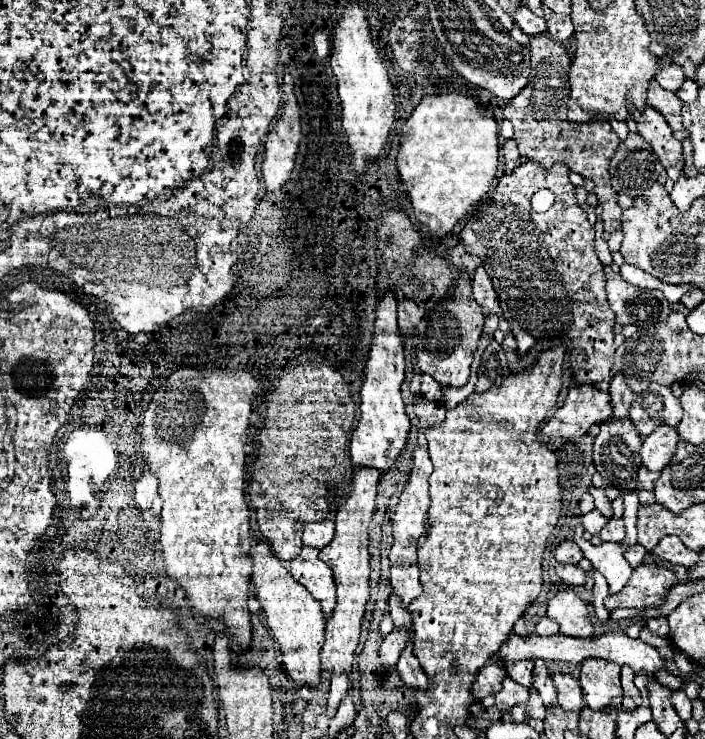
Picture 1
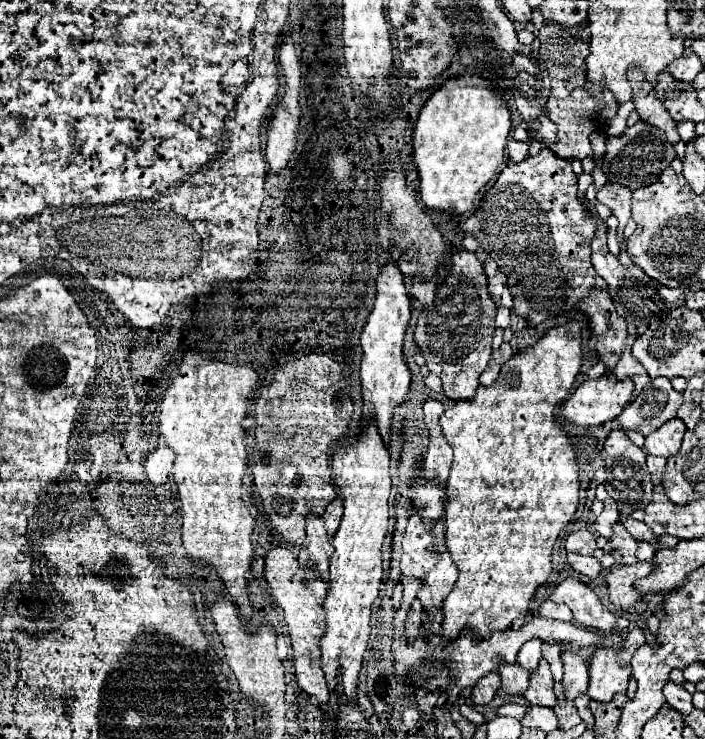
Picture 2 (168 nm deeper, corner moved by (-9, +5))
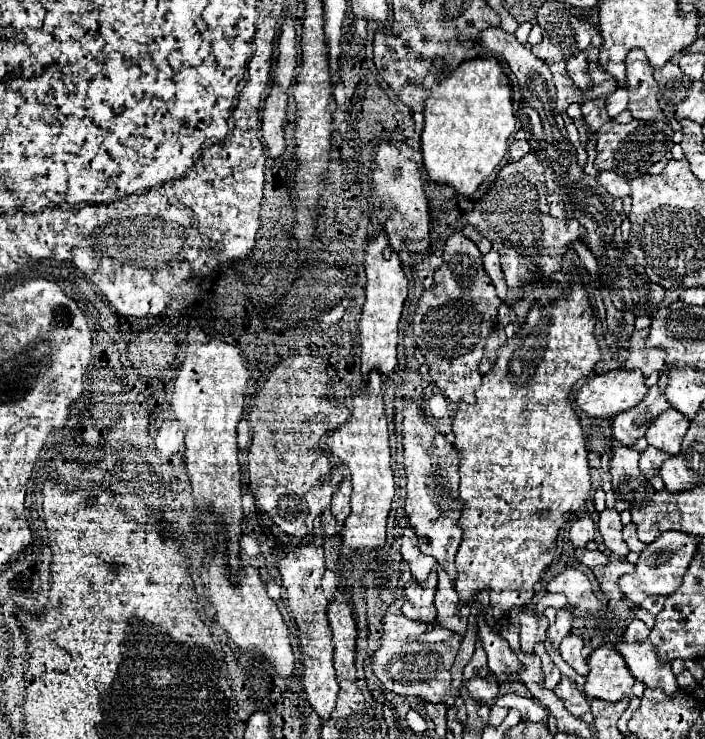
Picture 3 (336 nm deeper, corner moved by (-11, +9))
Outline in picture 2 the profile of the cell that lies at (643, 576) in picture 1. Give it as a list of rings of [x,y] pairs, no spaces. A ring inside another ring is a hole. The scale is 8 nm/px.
[[[643,561],[635,565],[615,565],[609,569],[605,583],[609,601],[621,609],[631,609],[641,599],[641,593],[633,589],[633,581],[647,577],[653,571],[653,561]]]

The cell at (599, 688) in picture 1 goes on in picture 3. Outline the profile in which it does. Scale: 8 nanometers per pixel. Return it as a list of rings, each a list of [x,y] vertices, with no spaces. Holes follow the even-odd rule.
[[[605,643],[595,649],[589,659],[589,675],[585,677],[585,693],[593,699],[619,701],[631,693],[635,677],[631,675],[625,659],[617,651],[615,643]]]

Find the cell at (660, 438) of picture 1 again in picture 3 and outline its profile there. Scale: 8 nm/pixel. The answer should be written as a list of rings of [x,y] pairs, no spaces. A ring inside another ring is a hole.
[[[669,409],[665,413],[661,413],[647,429],[645,439],[649,441],[649,445],[653,445],[655,449],[667,451],[669,455],[677,455],[679,453],[679,445],[681,439],[685,435],[685,431],[689,429],[689,419],[683,417],[683,413]]]

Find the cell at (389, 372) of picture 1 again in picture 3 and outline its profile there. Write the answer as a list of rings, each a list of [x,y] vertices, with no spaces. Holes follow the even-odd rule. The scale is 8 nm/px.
[[[379,233],[367,245],[365,255],[365,271],[367,271],[367,299],[363,305],[359,333],[361,333],[361,373],[367,377],[371,371],[381,373],[383,377],[391,377],[397,369],[397,323],[401,319],[403,303],[407,299],[409,283],[403,273],[399,255],[391,249],[387,235]]]

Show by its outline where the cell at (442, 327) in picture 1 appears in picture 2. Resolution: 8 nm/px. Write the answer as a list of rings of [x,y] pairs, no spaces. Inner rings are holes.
[[[459,249],[451,257],[451,267],[443,283],[435,291],[435,301],[419,313],[415,341],[425,357],[427,369],[441,377],[445,397],[453,401],[473,399],[479,385],[479,375],[485,371],[491,357],[491,337],[495,331],[497,305],[487,289],[483,265],[475,253]]]

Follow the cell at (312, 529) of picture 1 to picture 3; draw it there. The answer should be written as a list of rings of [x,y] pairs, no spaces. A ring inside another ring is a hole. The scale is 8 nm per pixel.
[[[345,479],[337,491],[333,493],[333,501],[331,501],[331,513],[335,517],[337,523],[343,523],[347,519],[349,513],[349,497],[351,497],[351,481]]]

